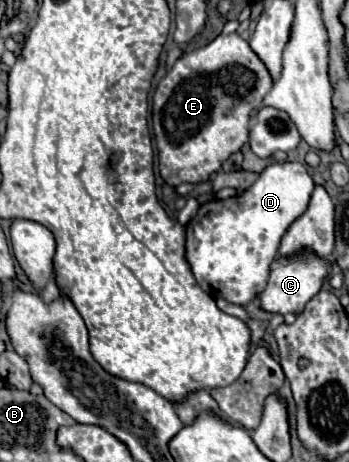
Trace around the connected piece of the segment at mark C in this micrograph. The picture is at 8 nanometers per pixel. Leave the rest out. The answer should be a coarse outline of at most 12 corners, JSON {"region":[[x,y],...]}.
{"region":[[307,248],[269,266],[259,308],[301,314],[331,262]]}

